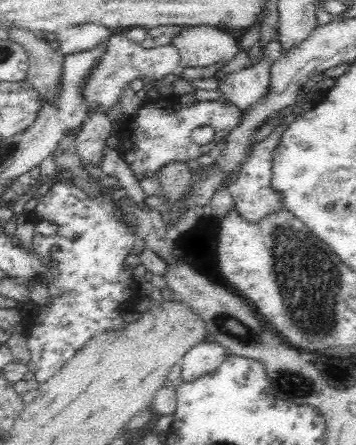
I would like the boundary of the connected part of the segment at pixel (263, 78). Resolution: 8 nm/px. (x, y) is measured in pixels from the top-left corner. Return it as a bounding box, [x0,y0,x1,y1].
[220,40,282,111]

